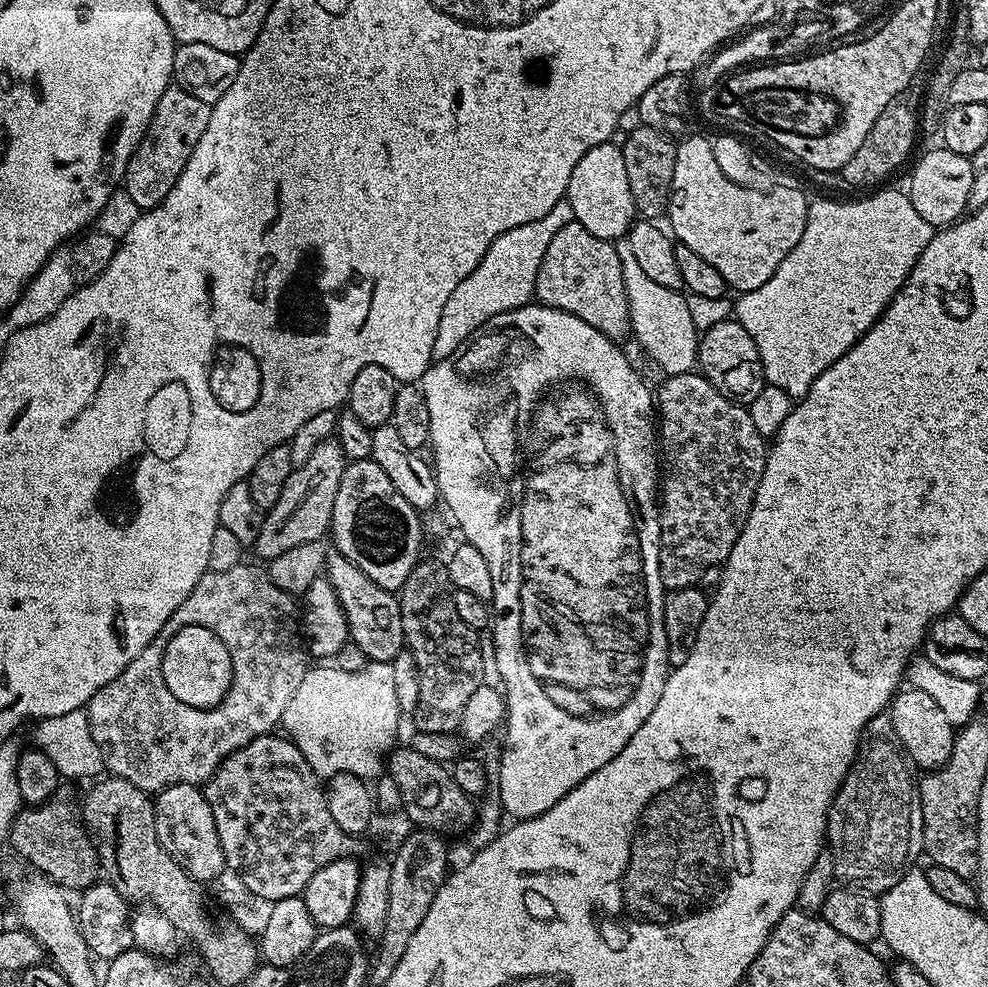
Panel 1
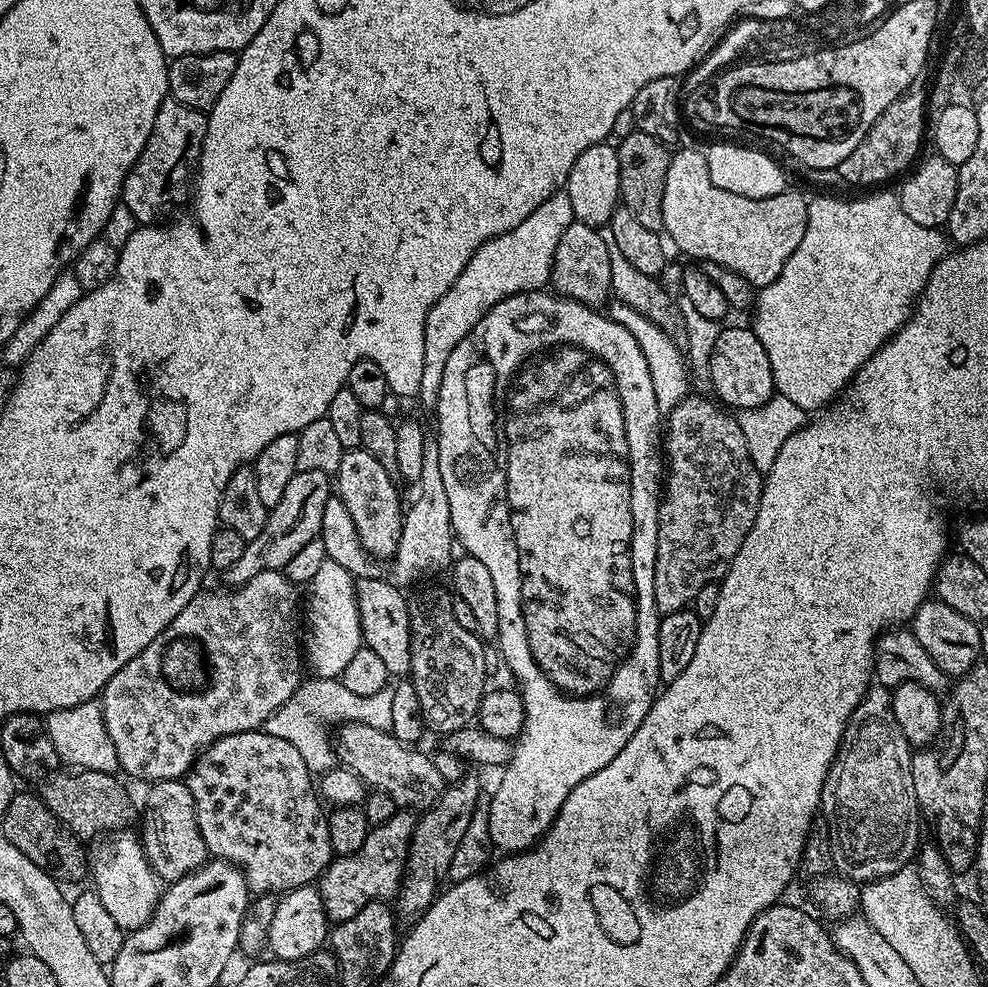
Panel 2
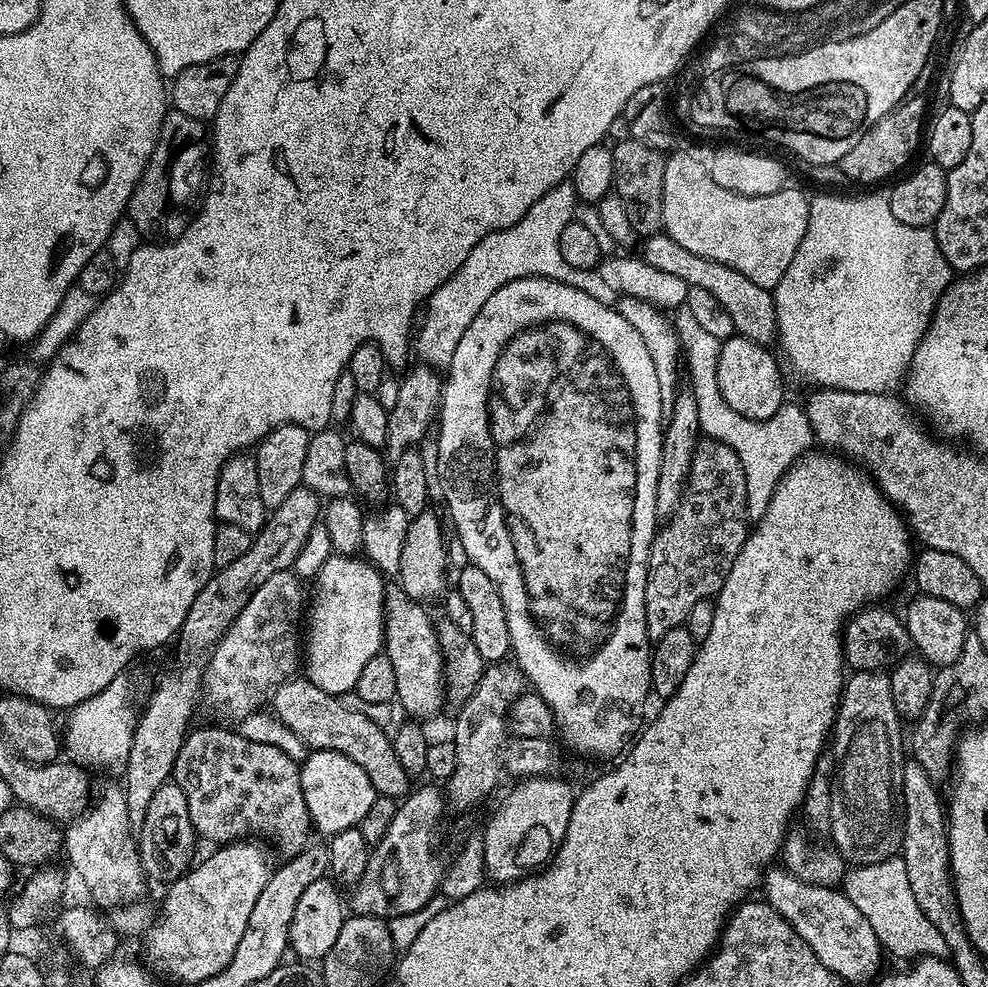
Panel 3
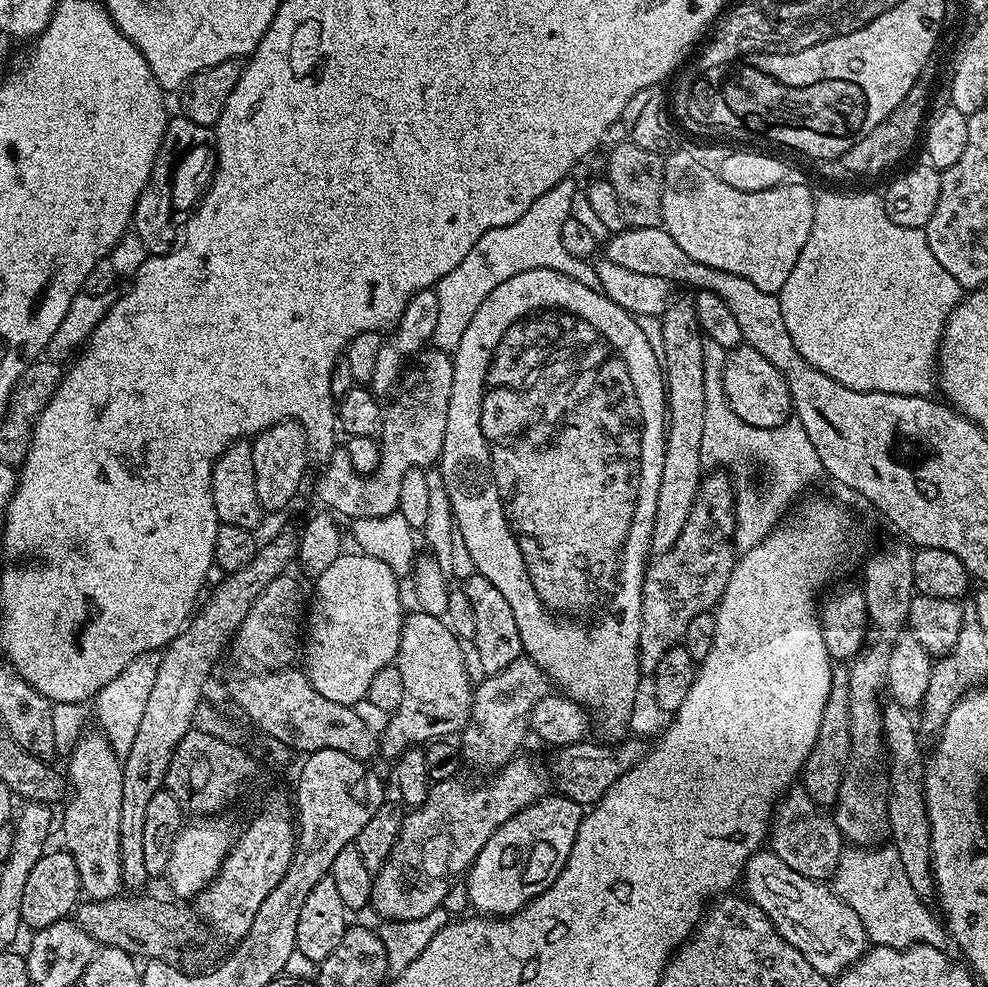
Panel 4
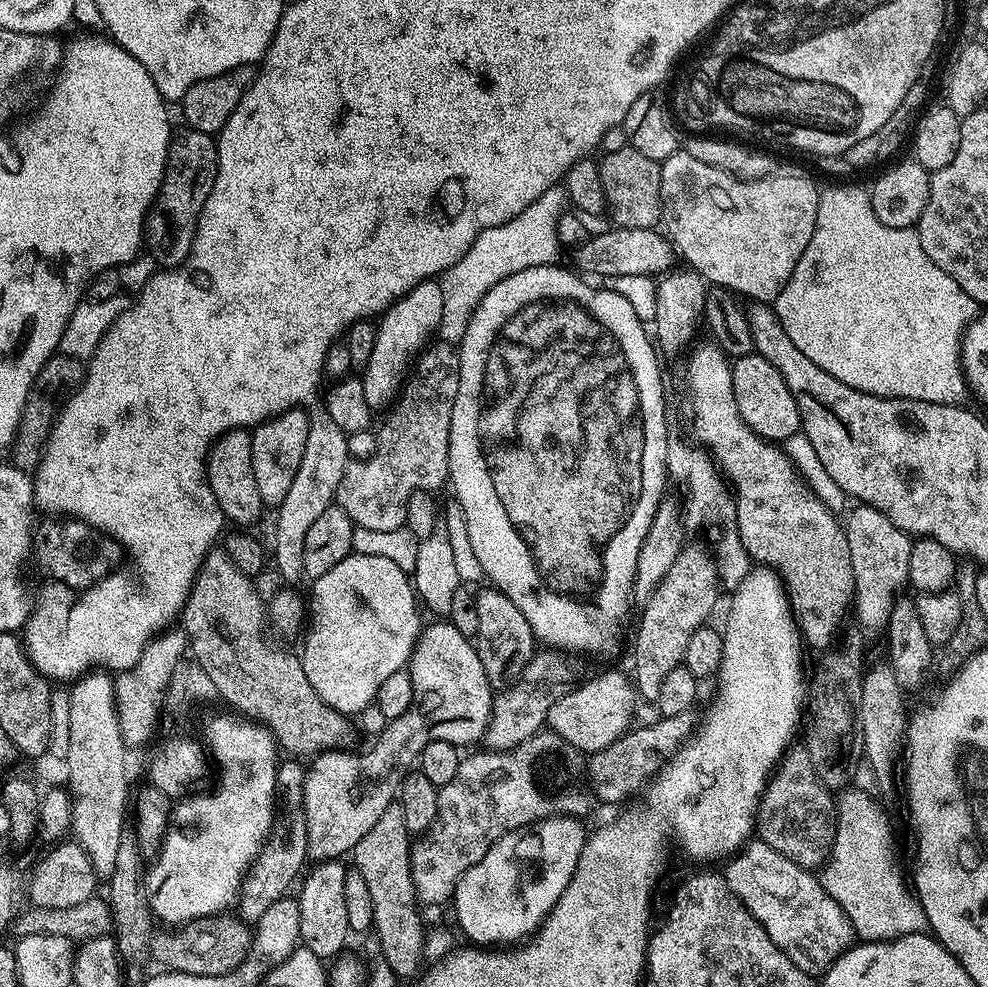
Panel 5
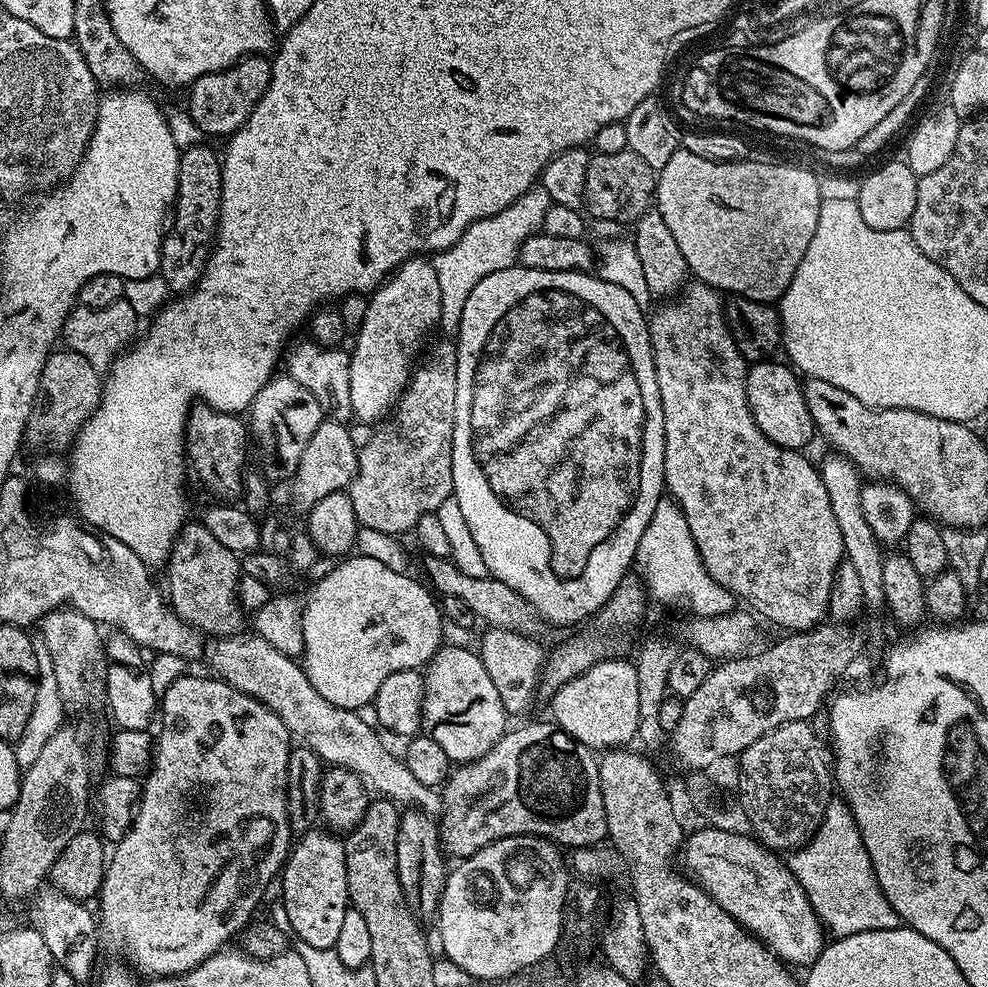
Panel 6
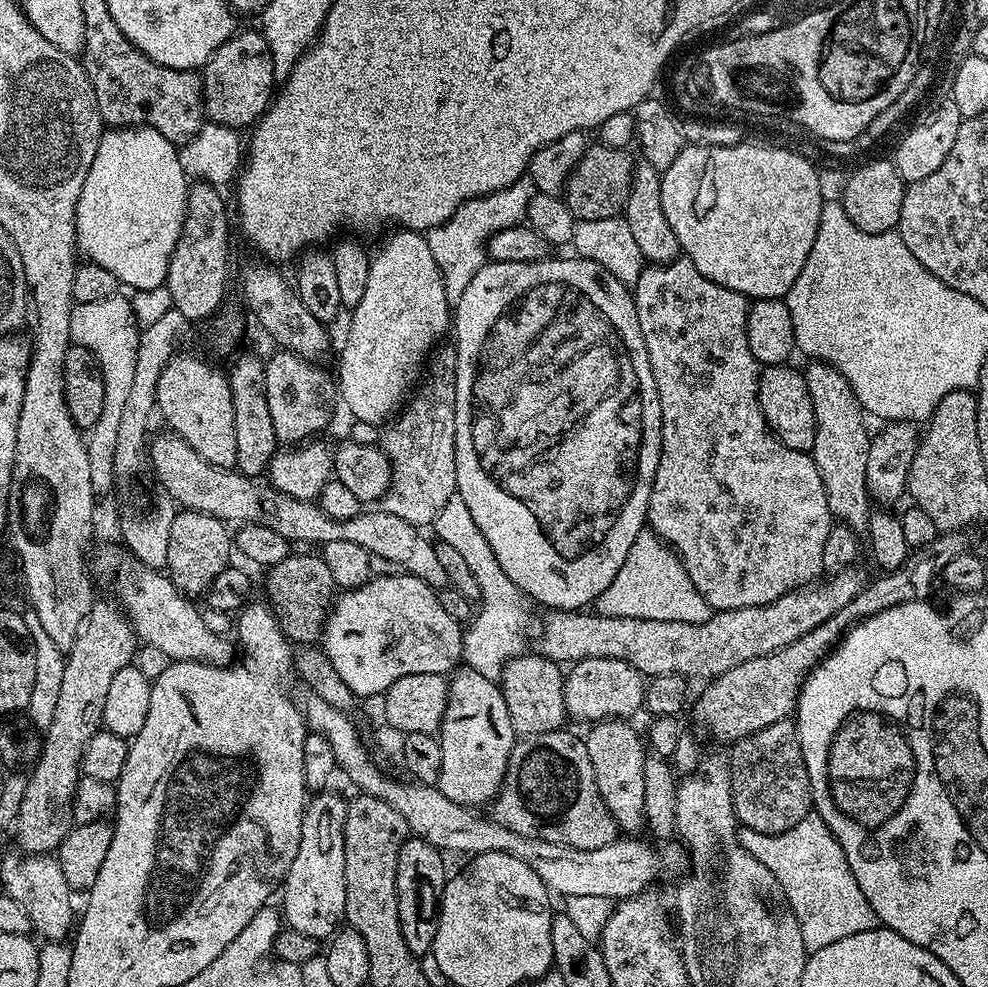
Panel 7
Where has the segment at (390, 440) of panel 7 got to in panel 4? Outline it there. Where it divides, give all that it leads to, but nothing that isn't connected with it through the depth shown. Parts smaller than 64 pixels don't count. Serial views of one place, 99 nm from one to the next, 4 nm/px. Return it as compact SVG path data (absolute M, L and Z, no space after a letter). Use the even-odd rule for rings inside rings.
M435 346L425 347L407 365L406 371L399 381L398 393L400 392L401 398L404 399L404 408L398 409L393 416L392 413L390 416L390 428L392 424L392 485L390 488L379 488L376 484L367 484L364 481L367 479L354 470L347 451L337 450L323 461L324 469L321 470L320 477L316 480L316 496L324 503L321 505L325 509L331 510L337 517L345 518L344 516L348 516L349 521L364 518L382 518L383 515L390 515L395 512L398 506L398 488L402 486L402 474L406 474L406 470L411 468L427 469L429 466L435 465L440 459L440 451L446 438L446 418L450 410L450 394L453 386L453 357L441 348Z

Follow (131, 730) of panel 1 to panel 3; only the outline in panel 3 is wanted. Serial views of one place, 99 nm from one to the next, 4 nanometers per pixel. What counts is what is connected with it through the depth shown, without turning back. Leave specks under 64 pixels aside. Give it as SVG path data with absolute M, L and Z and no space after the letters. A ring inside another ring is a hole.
M295 571L279 572L273 574L268 581L262 582L258 590L242 606L242 614L234 618L234 622L228 627L212 655L208 658L208 666L204 669L202 681L202 696L206 701L212 700L212 708L229 716L233 722L245 720L250 713L261 711L269 703L270 697L277 688L287 684L297 675L296 667L302 664L302 620L300 615L306 612L306 596L302 589L302 581Z

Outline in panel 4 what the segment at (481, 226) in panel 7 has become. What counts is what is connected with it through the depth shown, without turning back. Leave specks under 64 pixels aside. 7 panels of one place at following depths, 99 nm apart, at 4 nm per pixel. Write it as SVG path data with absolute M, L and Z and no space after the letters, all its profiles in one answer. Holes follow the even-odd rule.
M569 178L550 186L518 222L510 222L510 226L498 226L474 246L470 246L470 254L450 270L437 283L434 289L438 298L438 323L434 325L434 334L431 343L449 354L455 353L456 347L462 342L462 334L466 334L466 326L478 314L478 306L506 282L506 278L514 278L514 274L526 274L526 270L558 270L558 274L566 274L582 286L599 289L599 278L595 267L588 260L574 258L574 254L566 251L562 246L562 222L570 219L571 203L574 194L578 191L575 179Z

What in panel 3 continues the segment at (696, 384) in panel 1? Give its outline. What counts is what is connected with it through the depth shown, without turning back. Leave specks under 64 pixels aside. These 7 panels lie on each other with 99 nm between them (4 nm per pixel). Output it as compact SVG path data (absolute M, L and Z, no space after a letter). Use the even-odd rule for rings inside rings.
M704 438L696 445L696 453L692 456L692 465L688 471L688 482L684 485L684 494L680 498L680 504L676 507L674 514L667 517L668 525L661 527L656 535L652 538L652 549L648 555L648 581L646 582L646 626L648 627L649 637L655 638L666 634L666 630L671 628L679 628L688 619L688 612L697 605L698 602L706 598L715 597L717 592L722 590L722 586L726 582L726 578L730 574L730 566L734 566L734 558L738 558L738 554L742 550L742 546L746 542L750 531L750 517L748 515L747 506L747 482L746 474L743 472L742 462L739 461L738 454L729 444L722 441Z

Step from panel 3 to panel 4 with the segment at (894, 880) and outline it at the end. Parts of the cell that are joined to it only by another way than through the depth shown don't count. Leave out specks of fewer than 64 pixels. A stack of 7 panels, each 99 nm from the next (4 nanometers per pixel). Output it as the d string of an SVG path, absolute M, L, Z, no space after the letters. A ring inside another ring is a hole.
M845 847L840 853L836 875L831 877L830 887L842 902L846 902L846 906L850 906L850 910L854 910L854 914L858 914L858 918L862 918L862 926L873 945L886 948L909 948L912 944L929 944L942 949L949 947L950 937L945 925L935 911L932 913L924 908L925 897L910 886L910 878L906 878L906 869L896 848Z

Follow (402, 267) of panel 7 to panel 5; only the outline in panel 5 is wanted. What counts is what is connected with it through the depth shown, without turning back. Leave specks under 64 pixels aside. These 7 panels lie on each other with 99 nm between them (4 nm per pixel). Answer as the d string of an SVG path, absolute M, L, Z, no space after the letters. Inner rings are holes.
M435 279L420 281L390 307L384 309L376 324L374 350L370 354L368 363L362 368L366 402L369 408L379 410L385 407L384 409L387 409L393 403L391 400L395 396L397 399L416 357L429 343L428 335L431 332L433 335L439 329L441 318L442 290Z

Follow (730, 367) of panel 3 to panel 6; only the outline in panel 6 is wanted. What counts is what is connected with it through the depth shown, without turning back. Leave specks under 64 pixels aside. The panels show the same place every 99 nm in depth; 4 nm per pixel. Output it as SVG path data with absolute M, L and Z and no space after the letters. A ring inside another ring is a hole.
M776 358L755 361L748 369L746 398L758 430L762 430L770 442L783 448L804 450L812 436L817 435L817 429L806 406L801 377L787 363L784 364L779 364Z

